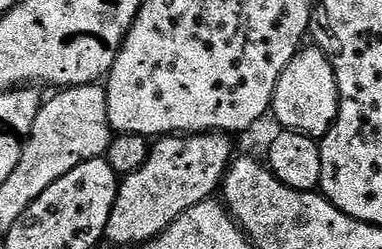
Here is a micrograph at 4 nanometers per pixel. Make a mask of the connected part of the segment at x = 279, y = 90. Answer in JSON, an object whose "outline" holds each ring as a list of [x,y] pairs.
{"outline":[[[318,48],[307,49],[300,49],[293,60],[289,60],[285,72],[281,72],[271,101],[271,110],[273,118],[275,114],[283,130],[295,130],[299,134],[322,140],[339,115],[339,89],[327,55]]]}

